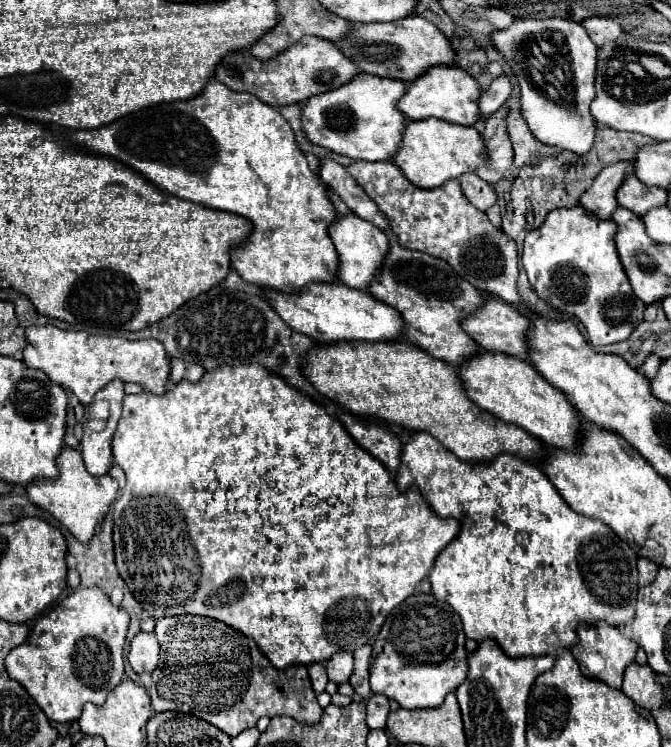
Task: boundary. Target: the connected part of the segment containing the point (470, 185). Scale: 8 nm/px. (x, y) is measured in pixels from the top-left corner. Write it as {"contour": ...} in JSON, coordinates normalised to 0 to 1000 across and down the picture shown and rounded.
{"contour":[[[693,232],[684,237],[684,248],[690,253],[690,261],[696,264],[696,269],[711,277],[714,282],[726,282],[738,269],[741,261],[735,256],[735,250],[723,242],[717,242],[708,232]]]}

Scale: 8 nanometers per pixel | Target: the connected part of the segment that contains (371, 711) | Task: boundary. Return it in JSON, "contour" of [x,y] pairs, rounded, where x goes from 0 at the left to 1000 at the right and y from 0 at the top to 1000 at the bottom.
{"contour":[[[556,930],[547,938],[547,971],[553,976],[574,976],[580,957],[580,936],[574,930]]]}

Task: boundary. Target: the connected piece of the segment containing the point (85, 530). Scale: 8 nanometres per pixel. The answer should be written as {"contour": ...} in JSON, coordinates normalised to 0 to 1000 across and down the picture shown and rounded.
{"contour":[[[94,598],[91,606],[85,609],[85,628],[88,628],[85,641],[55,641],[43,647],[40,663],[55,679],[73,684],[82,695],[88,695],[118,724],[133,724],[133,719],[139,719],[145,703],[162,684],[162,676],[171,671],[176,647],[162,636],[151,639],[133,636],[124,622],[121,606],[106,598]]]}

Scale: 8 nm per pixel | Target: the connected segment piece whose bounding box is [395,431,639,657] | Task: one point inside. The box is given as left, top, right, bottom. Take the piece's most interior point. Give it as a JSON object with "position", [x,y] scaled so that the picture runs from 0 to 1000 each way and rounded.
{"position":[784,762]}

